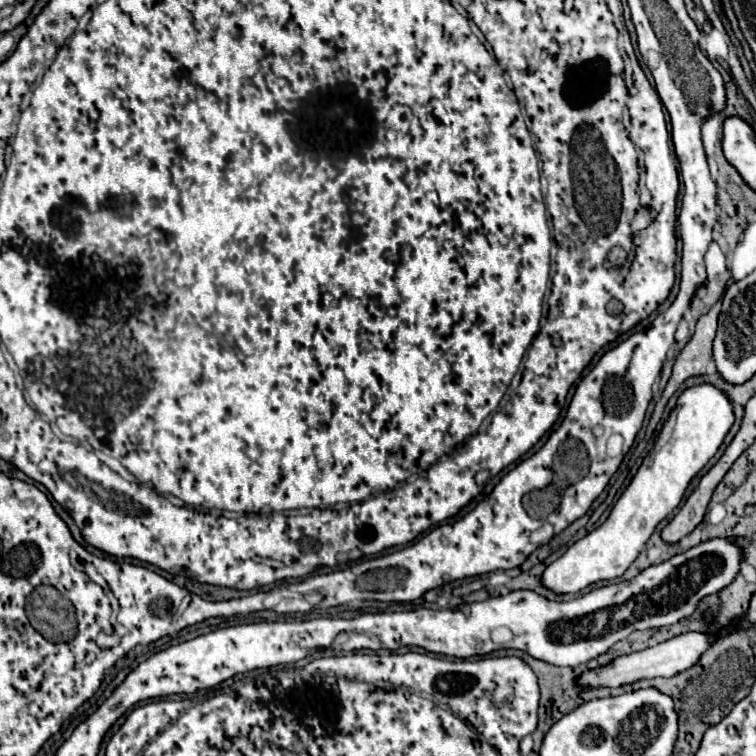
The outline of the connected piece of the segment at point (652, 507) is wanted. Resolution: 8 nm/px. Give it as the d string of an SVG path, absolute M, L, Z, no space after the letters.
M699 384L683 390L677 398L671 438L663 446L655 446L651 450L607 520L597 530L577 540L561 558L545 568L541 584L555 594L577 594L589 584L621 578L645 548L655 526L679 506L693 476L715 456L733 422L733 404L717 386Z

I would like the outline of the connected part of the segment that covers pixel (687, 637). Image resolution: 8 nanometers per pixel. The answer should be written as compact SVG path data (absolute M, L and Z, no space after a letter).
M699 632L679 634L679 636L675 636L675 638L671 638L671 640L663 642L663 644L657 644L653 648L643 650L643 652L621 656L619 660L615 660L613 664L605 666L605 668L583 672L581 678L579 678L579 684L583 688L591 688L591 686L617 688L617 686L623 686L623 684L633 684L635 680L641 680L641 678L675 676L675 674L691 668L691 664L695 664L695 660L699 660L699 656L707 650L707 646L711 644L711 640L715 640L715 636L711 636L711 634L699 634Z

